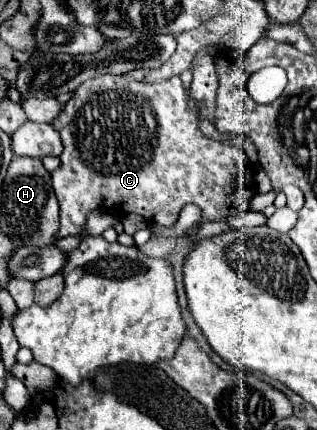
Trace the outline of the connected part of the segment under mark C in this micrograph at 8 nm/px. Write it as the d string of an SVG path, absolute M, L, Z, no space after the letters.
M101 75L83 83L73 93L61 115L53 121L53 127L59 131L63 141L63 165L51 173L53 189L61 209L57 237L81 233L87 213L93 209L105 209L117 217L133 211L147 221L173 227L179 219L181 207L185 203L195 203L201 207L201 221L195 223L185 235L195 235L197 227L203 223L239 217L249 211L249 185L243 181L247 171L247 157L239 149L213 141L199 131L197 115L187 107L187 93L179 77L149 85L133 81L127 75Z

